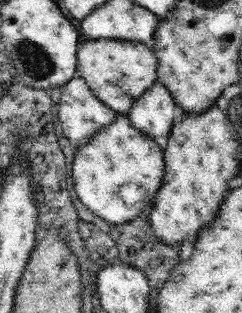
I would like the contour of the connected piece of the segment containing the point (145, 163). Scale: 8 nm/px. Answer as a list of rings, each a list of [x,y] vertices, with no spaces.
[[[116,113],[116,119],[90,135],[88,139],[77,147],[76,156],[73,161],[72,179],[74,179],[75,190],[80,201],[98,217],[108,223],[126,223],[136,219],[146,203],[153,203],[158,189],[162,187],[162,179],[165,173],[164,151],[158,143],[149,135],[140,133],[128,119],[127,113]]]

